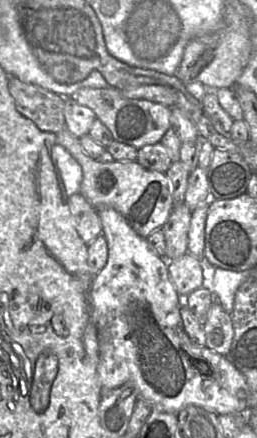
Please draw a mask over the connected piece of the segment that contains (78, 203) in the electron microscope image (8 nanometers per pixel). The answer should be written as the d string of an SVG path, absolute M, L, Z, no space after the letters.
M75 193L69 197L69 208L76 230L86 244L91 243L102 234L102 225L97 209L81 193Z

